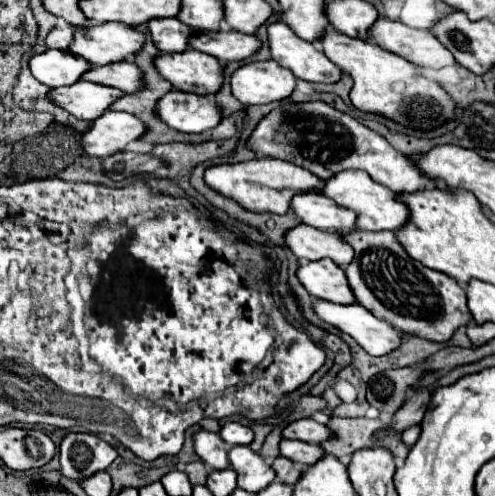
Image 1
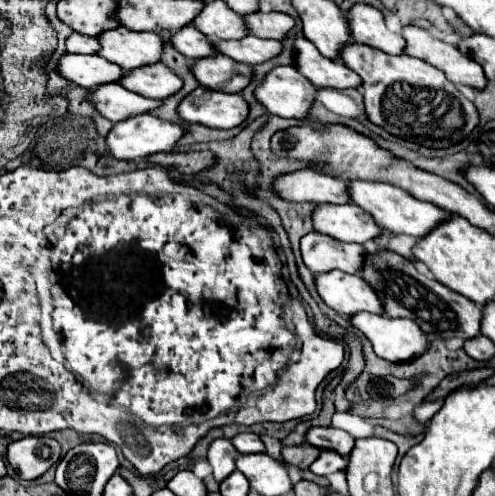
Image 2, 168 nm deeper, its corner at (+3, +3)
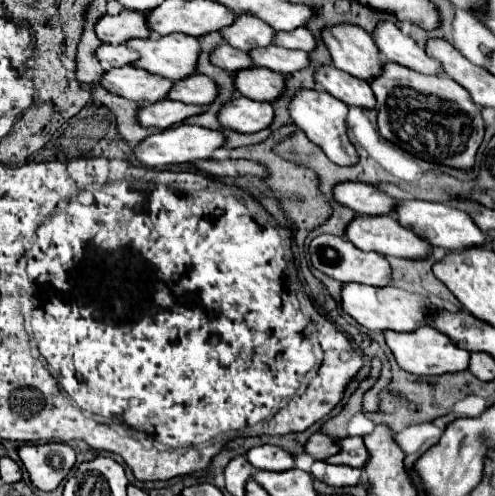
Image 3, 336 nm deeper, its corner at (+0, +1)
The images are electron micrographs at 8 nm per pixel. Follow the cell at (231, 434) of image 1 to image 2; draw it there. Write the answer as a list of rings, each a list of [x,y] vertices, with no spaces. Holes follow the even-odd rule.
[[[241,433],[241,435],[237,435],[233,439],[233,445],[243,455],[249,455],[249,453],[265,453],[265,445],[259,439],[259,435],[255,435],[255,433]]]

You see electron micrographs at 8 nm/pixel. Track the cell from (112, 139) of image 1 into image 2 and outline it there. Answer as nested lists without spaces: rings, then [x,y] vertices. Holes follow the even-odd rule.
[[[137,115],[137,119],[125,119],[123,123],[113,125],[113,129],[107,135],[107,147],[113,157],[123,161],[135,161],[153,153],[171,153],[175,145],[181,141],[181,137],[185,137],[185,133],[187,129],[179,123],[163,121],[155,115]]]

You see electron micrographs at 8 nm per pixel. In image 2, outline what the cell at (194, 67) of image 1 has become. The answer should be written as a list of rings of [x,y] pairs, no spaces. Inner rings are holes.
[[[221,53],[207,59],[197,59],[193,73],[203,87],[225,93],[241,93],[253,79],[253,67],[237,61],[233,63],[233,59]]]

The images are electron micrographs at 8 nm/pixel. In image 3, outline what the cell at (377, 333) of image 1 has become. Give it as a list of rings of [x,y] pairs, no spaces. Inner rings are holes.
[[[422,325],[414,333],[384,331],[384,339],[390,351],[394,353],[398,367],[414,375],[442,375],[448,371],[462,371],[468,367],[470,353],[466,353],[464,349],[458,349],[450,337],[446,337],[444,333],[436,331],[430,325]]]

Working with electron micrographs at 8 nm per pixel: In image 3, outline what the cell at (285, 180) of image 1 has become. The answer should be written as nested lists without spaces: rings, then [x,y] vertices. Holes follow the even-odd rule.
[[[358,181],[336,183],[332,189],[332,197],[340,205],[346,205],[362,215],[388,215],[392,213],[396,201],[386,193],[378,191],[374,185],[358,183]]]

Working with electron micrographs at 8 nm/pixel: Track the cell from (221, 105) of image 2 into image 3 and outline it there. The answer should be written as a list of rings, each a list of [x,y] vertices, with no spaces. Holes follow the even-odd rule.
[[[236,97],[226,101],[218,111],[218,121],[224,129],[238,133],[256,133],[272,123],[274,111],[270,103],[252,101],[246,97]]]

